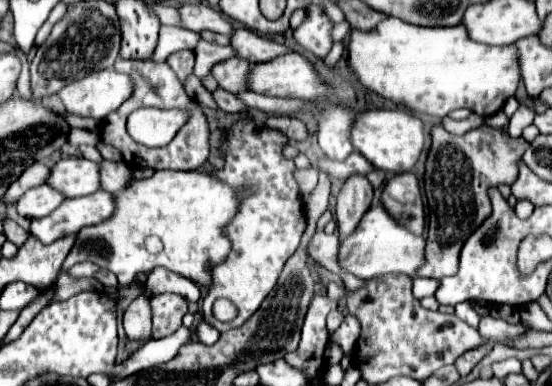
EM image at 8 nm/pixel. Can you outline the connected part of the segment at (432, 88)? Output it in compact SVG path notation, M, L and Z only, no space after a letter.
M393 16L369 32L351 32L349 64L369 90L401 102L415 112L439 118L457 108L469 108L479 116L493 116L503 108L507 98L515 96L521 80L515 46L477 44L461 24L451 28L421 28Z

